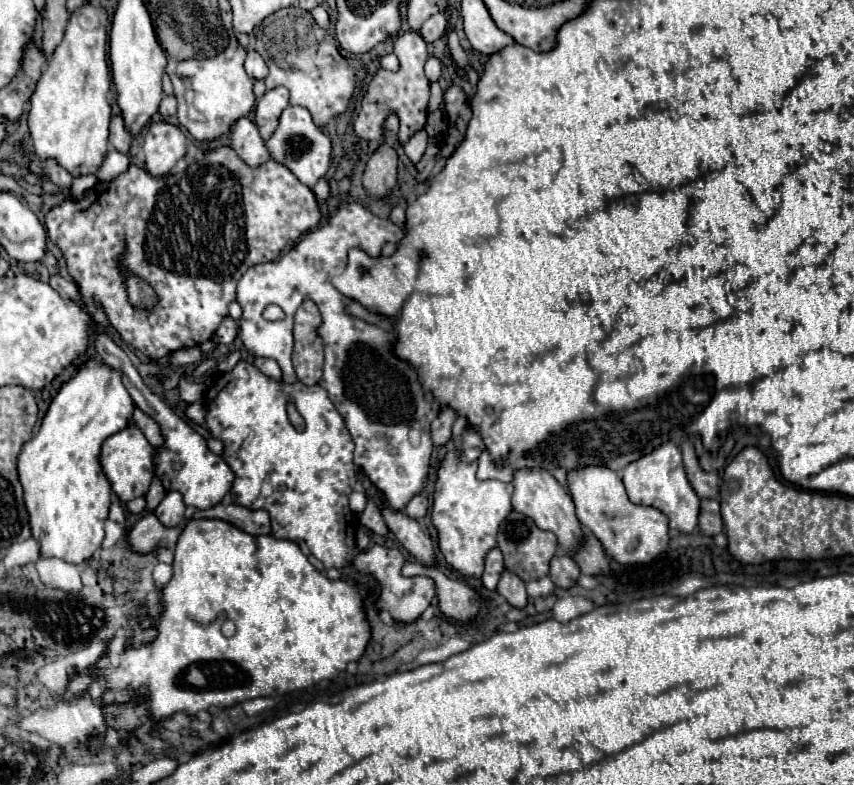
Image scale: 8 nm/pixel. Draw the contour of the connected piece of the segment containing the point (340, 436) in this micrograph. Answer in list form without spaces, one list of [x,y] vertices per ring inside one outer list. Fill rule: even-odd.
[[[240,360],[230,372],[220,374],[220,376],[214,380],[214,384],[212,384],[210,388],[218,388],[218,394],[212,396],[210,402],[208,402],[206,424],[208,424],[210,432],[212,432],[212,436],[224,444],[222,458],[226,460],[226,464],[230,466],[230,470],[234,472],[234,482],[232,482],[232,488],[230,488],[232,500],[234,500],[236,504],[240,504],[240,506],[250,508],[250,510],[258,510],[258,508],[260,508],[260,510],[266,510],[266,512],[270,514],[270,520],[272,520],[272,536],[274,536],[274,538],[284,538],[284,540],[300,540],[300,538],[304,538],[304,542],[306,542],[308,548],[310,548],[310,554],[314,554],[314,556],[324,564],[324,568],[342,568],[342,566],[346,566],[348,562],[352,562],[354,556],[352,556],[352,552],[350,552],[350,548],[348,548],[348,544],[346,544],[346,538],[354,538],[354,536],[356,536],[356,528],[358,528],[358,518],[356,518],[356,516],[350,512],[350,508],[348,508],[348,496],[352,494],[352,490],[354,490],[354,486],[356,486],[356,482],[358,482],[358,480],[356,480],[356,466],[354,466],[354,462],[352,462],[354,442],[352,442],[352,436],[350,436],[350,432],[348,432],[348,428],[346,428],[346,424],[344,424],[344,418],[338,414],[336,406],[330,402],[326,390],[320,388],[318,384],[316,384],[316,386],[304,386],[302,382],[286,384],[286,382],[272,380],[270,376],[262,374],[254,364],[244,362],[244,360]],[[288,402],[292,402],[292,404],[296,406],[298,414],[304,418],[304,422],[306,422],[304,432],[296,432],[294,426],[290,424],[288,412],[286,412]],[[280,484],[286,484],[286,490],[284,490],[284,492],[278,490]]]

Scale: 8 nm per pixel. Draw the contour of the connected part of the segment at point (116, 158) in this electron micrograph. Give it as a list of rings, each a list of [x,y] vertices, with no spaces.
[[[110,150],[96,176],[100,182],[110,182],[110,180],[116,180],[120,174],[124,174],[128,166],[130,166],[130,160],[126,154],[120,154],[118,150]]]

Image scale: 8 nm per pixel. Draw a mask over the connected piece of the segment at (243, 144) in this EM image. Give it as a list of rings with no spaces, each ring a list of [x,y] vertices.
[[[240,118],[234,122],[230,130],[230,142],[236,154],[252,168],[270,160],[270,152],[260,138],[256,124],[250,118]]]

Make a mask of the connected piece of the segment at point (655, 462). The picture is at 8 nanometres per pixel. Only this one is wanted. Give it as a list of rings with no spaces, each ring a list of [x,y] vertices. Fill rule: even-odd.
[[[666,442],[658,448],[654,448],[650,454],[644,454],[642,458],[630,462],[622,470],[622,482],[626,486],[628,498],[634,504],[646,504],[654,506],[660,512],[664,512],[670,520],[670,528],[680,532],[692,532],[698,526],[698,512],[700,512],[700,498],[696,496],[694,488],[690,486],[684,466],[682,466],[682,454],[680,448],[672,442]]]

